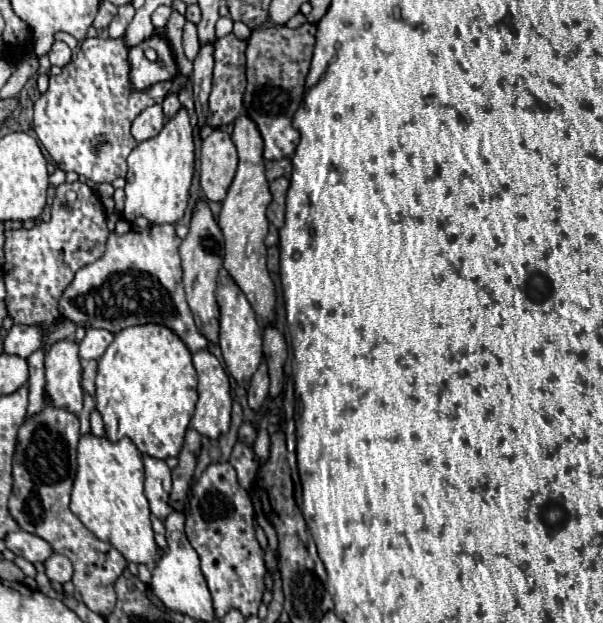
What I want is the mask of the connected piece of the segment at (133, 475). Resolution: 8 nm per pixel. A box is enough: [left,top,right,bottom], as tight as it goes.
[72,435,160,565]

